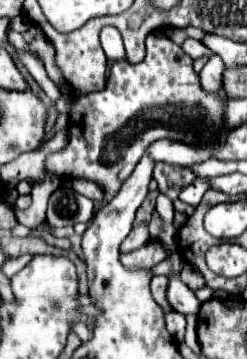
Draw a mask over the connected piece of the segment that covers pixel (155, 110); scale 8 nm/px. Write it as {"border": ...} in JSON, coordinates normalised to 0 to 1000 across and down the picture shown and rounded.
{"border":[[[595,100],[595,156],[579,173],[563,178],[522,178],[514,167],[482,167],[457,178],[449,189],[449,206],[433,217],[433,240],[409,251],[409,256],[377,256],[377,262],[344,262],[344,267],[304,267],[304,284],[291,284],[287,312],[279,318],[279,340],[287,323],[304,326],[304,340],[328,348],[336,368],[328,379],[287,379],[279,401],[231,423],[231,429],[206,429],[190,440],[190,474],[206,479],[231,479],[231,485],[263,485],[263,490],[296,490],[296,496],[360,496],[377,507],[393,507],[417,529],[425,529],[425,563],[441,563],[490,524],[490,513],[506,507],[514,490],[530,490],[530,479],[547,474],[563,440],[579,435],[579,418],[595,418],[595,407],[611,401],[611,384],[676,384],[676,390],[709,390],[709,396],[741,396],[741,401],[773,401],[773,407],[854,407],[854,401],[895,401],[911,390],[911,373],[919,373],[919,345],[911,345],[911,301],[919,301],[919,256],[895,245],[879,251],[879,262],[854,262],[838,251],[814,245],[814,228],[806,228],[806,206],[781,201],[781,184],[773,184],[773,162],[733,139],[725,123],[709,123],[692,106],[644,106],[644,100]]]}

